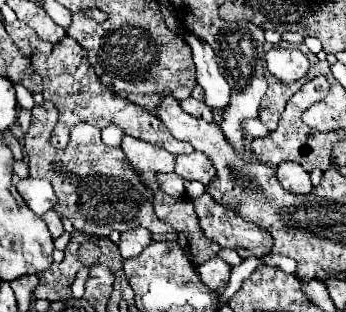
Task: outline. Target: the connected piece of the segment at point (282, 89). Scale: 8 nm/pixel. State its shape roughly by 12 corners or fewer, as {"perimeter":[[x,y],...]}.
{"perimeter":[[269,73],[261,101],[261,121],[275,131],[285,101],[301,83],[283,85]]}

